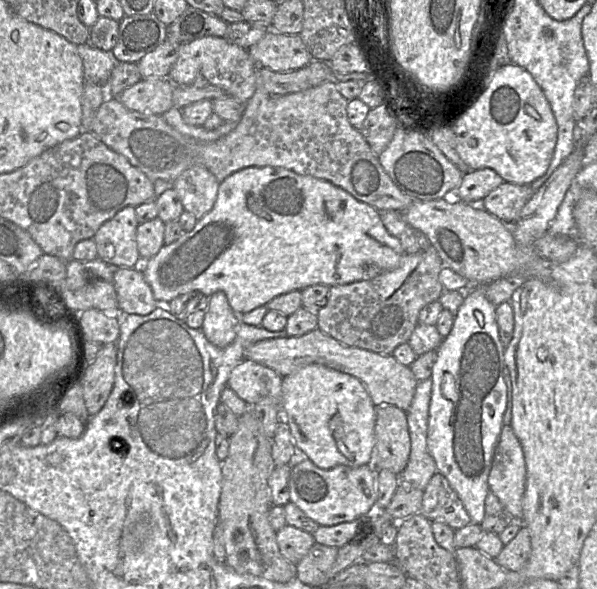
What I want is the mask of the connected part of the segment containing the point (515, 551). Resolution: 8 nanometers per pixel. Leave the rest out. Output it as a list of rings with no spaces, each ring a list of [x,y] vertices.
[[[521,525],[516,536],[504,545],[495,561],[509,571],[520,571],[527,565],[530,555],[530,532],[525,525]]]

